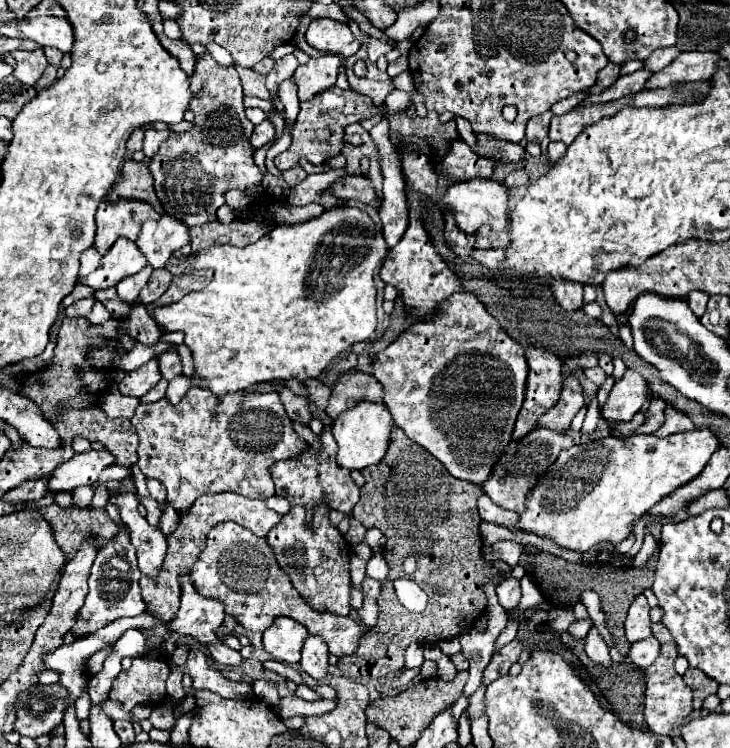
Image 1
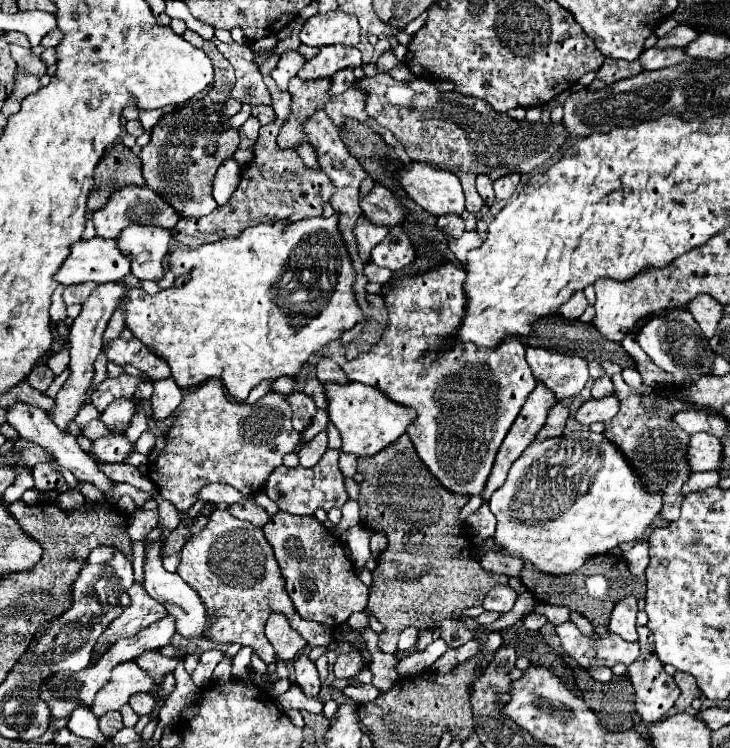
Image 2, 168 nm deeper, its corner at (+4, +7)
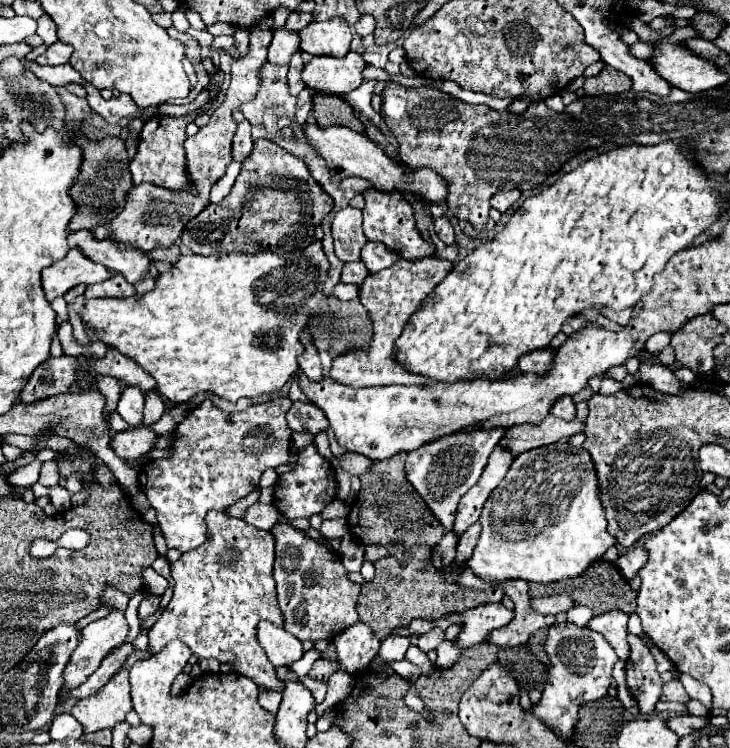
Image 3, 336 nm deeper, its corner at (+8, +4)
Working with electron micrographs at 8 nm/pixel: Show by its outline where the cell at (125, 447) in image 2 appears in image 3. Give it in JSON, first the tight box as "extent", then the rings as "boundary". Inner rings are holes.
{"extent":[110,426,156,460],"boundary":[[[148,426],[128,428],[124,432],[112,434],[110,448],[122,460],[136,460],[154,446],[154,440],[156,440],[156,434]]]}

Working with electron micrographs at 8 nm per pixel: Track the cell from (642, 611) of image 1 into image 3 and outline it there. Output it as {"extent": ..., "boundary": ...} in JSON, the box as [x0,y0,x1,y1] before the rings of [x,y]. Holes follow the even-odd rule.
{"extent":[588,610,630,660],"boundary":[[[610,610],[604,612],[600,616],[594,616],[588,622],[588,628],[594,632],[600,632],[616,650],[620,660],[628,660],[630,656],[630,646],[626,642],[626,622],[628,622],[628,614],[622,610]]]}

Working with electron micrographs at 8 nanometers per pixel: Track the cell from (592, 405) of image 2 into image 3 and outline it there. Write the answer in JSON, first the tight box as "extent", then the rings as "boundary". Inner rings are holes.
{"extent":[500,414,584,454],"boundary":[[[548,414],[544,422],[540,424],[524,424],[524,426],[512,426],[508,428],[506,436],[500,440],[500,444],[508,446],[512,454],[522,454],[526,450],[546,446],[552,442],[558,442],[560,438],[570,438],[576,432],[582,432],[584,422],[574,418],[574,420],[562,420],[556,418],[554,414]]]}

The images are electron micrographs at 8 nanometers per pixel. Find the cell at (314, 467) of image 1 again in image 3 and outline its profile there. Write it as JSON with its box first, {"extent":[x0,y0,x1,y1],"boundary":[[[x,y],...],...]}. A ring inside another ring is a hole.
{"extent":[274,446,336,520],"boundary":[[[314,446],[304,448],[298,454],[298,464],[294,470],[280,474],[278,482],[274,484],[274,506],[280,514],[290,520],[296,518],[310,518],[312,514],[320,514],[320,510],[336,498],[336,476],[332,464],[322,458]]]}

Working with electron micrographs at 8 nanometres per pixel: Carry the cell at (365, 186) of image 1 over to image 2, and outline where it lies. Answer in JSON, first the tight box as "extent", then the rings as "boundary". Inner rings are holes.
{"extent":[360,183,406,227],"boundary":[[[376,183],[374,189],[360,199],[364,215],[382,227],[396,227],[406,219],[406,207],[392,195],[390,189]]]}

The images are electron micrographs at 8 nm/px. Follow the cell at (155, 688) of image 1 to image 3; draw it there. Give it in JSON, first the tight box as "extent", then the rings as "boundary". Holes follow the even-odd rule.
{"extent":[72,668,132,732],"boundary":[[[122,668],[110,678],[110,682],[96,694],[96,698],[86,698],[86,702],[76,702],[72,716],[80,720],[84,732],[96,732],[100,728],[114,728],[116,722],[124,720],[126,712],[132,710],[128,670]]]}

